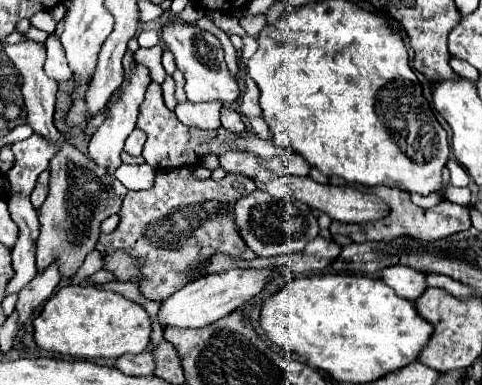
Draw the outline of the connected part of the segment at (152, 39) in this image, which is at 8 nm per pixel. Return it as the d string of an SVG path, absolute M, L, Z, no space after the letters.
M142 31L137 38L140 47L152 47L156 45L160 40L160 34L157 31Z

